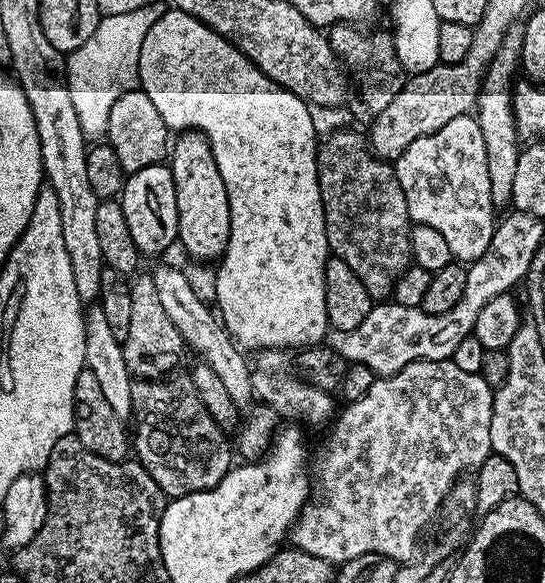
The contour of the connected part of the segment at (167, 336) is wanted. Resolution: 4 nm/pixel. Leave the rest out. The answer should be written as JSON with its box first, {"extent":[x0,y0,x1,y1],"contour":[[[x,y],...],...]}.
{"extent":[121,274,187,380],"contour":[[[134,274],[129,283],[131,325],[127,328],[127,337],[122,342],[121,348],[130,375],[138,380],[164,379],[172,376],[180,368],[177,366],[180,365],[181,358],[187,355],[187,348],[179,329],[175,329],[171,317],[167,317],[163,305],[159,302],[159,293],[155,293],[152,274],[141,274]]]}

